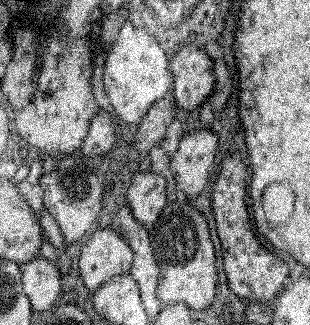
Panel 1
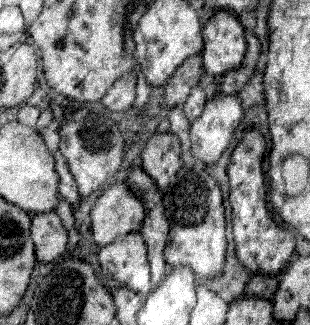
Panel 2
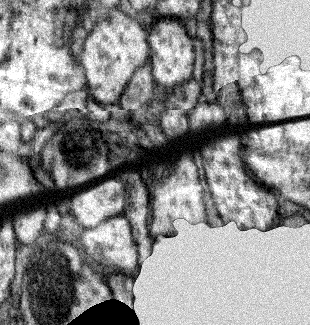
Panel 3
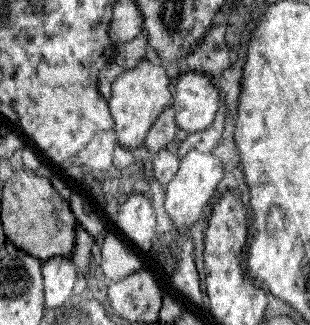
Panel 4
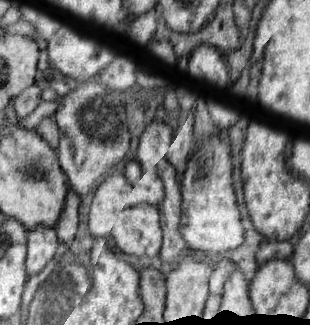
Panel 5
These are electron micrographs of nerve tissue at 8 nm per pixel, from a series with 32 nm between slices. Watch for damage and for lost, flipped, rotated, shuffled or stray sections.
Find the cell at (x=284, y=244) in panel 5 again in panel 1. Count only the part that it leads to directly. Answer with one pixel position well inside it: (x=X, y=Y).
(x=261, y=315)

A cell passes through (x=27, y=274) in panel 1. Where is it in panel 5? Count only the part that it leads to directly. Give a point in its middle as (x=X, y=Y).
(x=42, y=241)

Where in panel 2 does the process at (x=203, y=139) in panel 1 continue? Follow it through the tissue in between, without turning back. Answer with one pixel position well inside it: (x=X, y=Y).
(x=211, y=134)

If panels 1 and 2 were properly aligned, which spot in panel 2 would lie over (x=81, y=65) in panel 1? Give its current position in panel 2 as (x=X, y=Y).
(x=112, y=19)

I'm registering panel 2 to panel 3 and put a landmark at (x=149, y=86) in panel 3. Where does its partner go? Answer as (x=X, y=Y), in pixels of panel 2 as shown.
(x=199, y=71)

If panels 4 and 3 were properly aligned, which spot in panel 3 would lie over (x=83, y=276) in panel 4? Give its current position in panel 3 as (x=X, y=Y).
(x=53, y=216)

